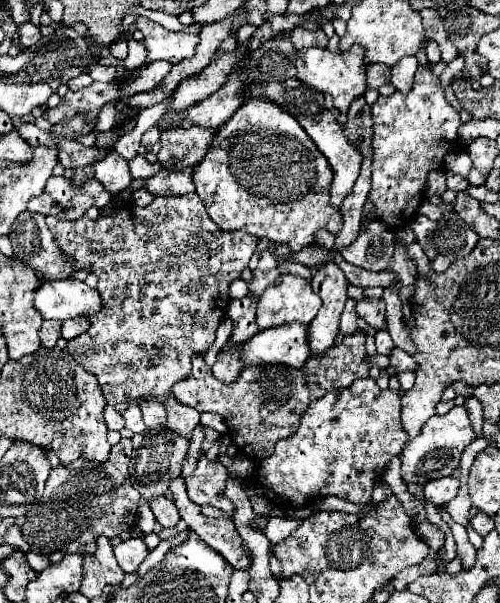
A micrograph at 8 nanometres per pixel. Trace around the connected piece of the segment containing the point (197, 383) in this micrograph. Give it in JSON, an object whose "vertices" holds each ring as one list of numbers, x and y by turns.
{"vertices":[[357,330,355,334,343,338,339,346,331,346,323,354,311,356,305,368,279,364,245,366,231,384,219,382,203,356,195,356,191,374,175,382,171,392,179,402,193,406,199,412,215,412,223,416,231,440,241,454,245,454,247,458,267,458,273,454,275,442,297,432,299,420,313,400,325,396,331,390,347,388,357,378,369,376,371,366,365,360,365,340,367,334,363,330]]}

